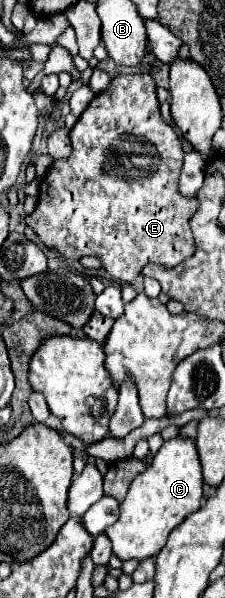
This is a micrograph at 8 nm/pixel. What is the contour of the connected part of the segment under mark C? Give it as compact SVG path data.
M172 437L164 441L152 459L152 465L132 481L126 499L120 503L120 519L106 529L114 555L122 561L142 561L156 555L166 545L168 533L190 513L198 511L202 505L202 487L204 477L196 441L190 437Z

